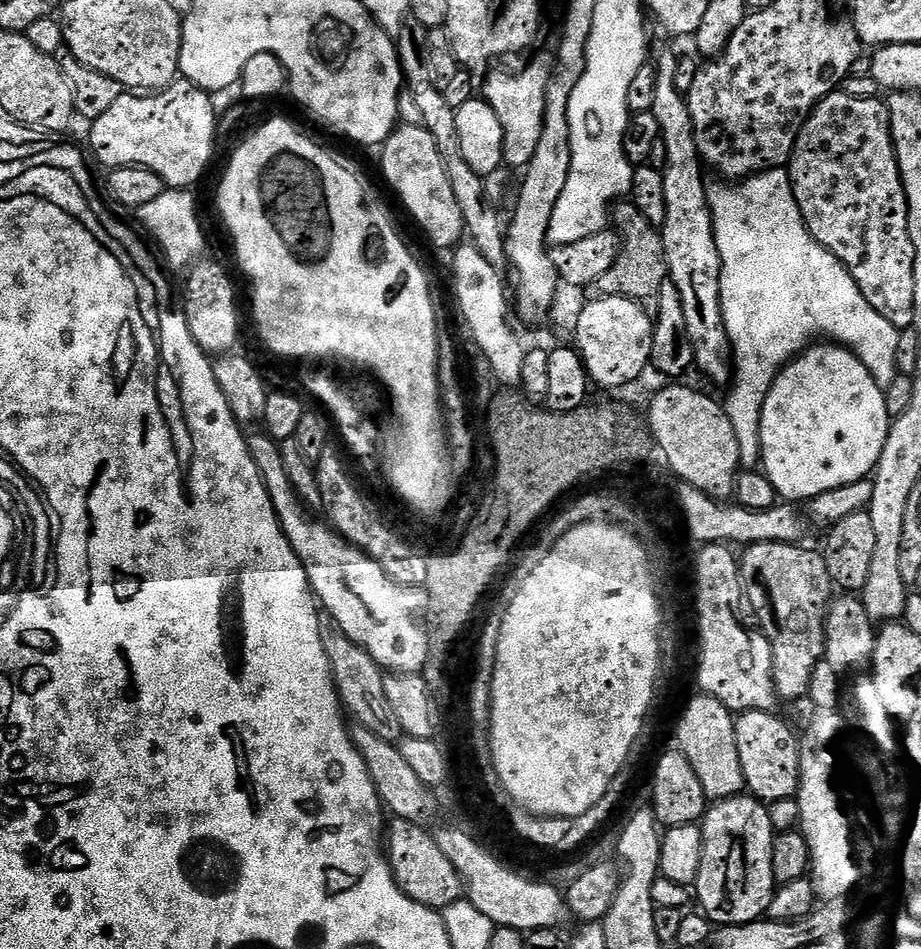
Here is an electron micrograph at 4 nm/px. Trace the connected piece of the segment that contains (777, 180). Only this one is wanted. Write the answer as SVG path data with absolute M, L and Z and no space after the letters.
M784 168L758 172L739 182L716 182L708 188L714 238L720 255L720 301L728 340L732 344L733 374L727 389L728 417L738 434L740 462L752 470L761 463L760 423L766 398L781 368L795 360L813 342L831 342L848 349L870 370L874 382L886 389L898 375L896 358L901 329L895 328L866 298L836 256L825 250L808 232L796 205L792 183Z

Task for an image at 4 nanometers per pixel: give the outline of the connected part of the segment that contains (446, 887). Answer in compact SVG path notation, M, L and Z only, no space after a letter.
M393 819L386 832L386 855L392 865L396 885L414 902L427 908L443 910L465 895L464 879L454 870L454 862L442 854L435 835L427 827L411 824L408 820Z

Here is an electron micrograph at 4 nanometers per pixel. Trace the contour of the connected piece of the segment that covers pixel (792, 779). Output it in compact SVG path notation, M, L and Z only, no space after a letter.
M742 712L735 717L738 738L738 758L742 758L742 774L745 789L765 805L778 802L782 798L793 798L800 786L800 753L802 745L796 741L792 728L784 720L779 720L776 712Z

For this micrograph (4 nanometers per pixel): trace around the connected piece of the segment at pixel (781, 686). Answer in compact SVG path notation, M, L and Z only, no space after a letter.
M762 542L761 544L749 544L747 547L743 549L742 555L739 557L738 563L740 566L740 587L744 590L744 600L746 601L747 607L748 604L750 607L752 607L752 612L754 615L756 615L756 620L758 623L759 631L763 632L764 637L767 638L767 640L770 642L770 646L772 647L772 677L774 678L774 682L776 683L776 694L777 697L781 701L784 700L801 700L803 701L805 697L808 695L808 687L810 686L810 678L812 677L812 674L814 672L814 666L818 666L818 662L822 659L824 659L824 647L826 646L826 634L824 633L824 618L828 615L828 606L830 601L833 599L834 596L834 585L832 582L832 579L830 578L830 570L826 566L826 562L824 561L823 555L819 551L811 552L808 548L800 548L804 546L797 546L796 544L775 544L774 542Z

